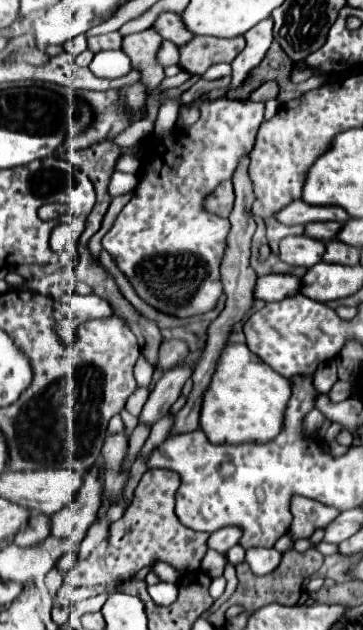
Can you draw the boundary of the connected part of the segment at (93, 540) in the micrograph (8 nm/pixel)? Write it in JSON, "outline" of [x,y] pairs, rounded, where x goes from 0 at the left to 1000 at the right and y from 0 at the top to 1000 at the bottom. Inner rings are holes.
{"outline":[[[267,822],[262,835],[245,838],[234,857],[229,857],[223,867],[218,867],[218,889],[234,886],[234,883],[240,883],[278,857],[289,857],[289,854],[295,854],[295,832],[289,832],[278,822]]]}

